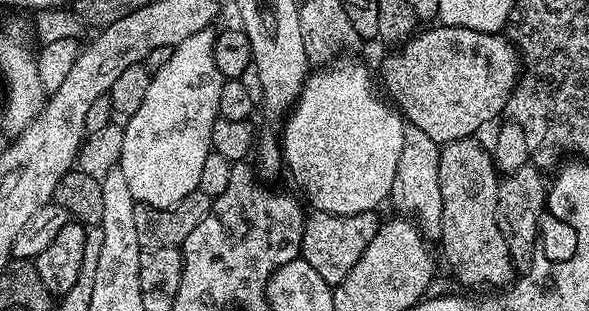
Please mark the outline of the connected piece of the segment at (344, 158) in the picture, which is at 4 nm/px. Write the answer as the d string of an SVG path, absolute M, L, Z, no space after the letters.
M336 59L331 63L317 68L315 71L309 72L308 80L304 82L304 89L300 92L300 98L296 100L296 104L292 106L287 114L288 122L284 125L284 137L282 136L282 161L292 172L292 177L296 180L296 185L302 192L308 196L307 204L311 206L315 212L329 213L330 215L342 215L349 217L350 215L358 215L359 213L370 213L379 210L379 205L383 201L387 202L392 196L392 188L394 187L395 175L398 171L399 159L402 157L403 135L406 128L406 122L399 112L383 96L382 98L376 94L376 89L372 86L372 73L364 65L359 65L356 61L344 61L345 59Z

